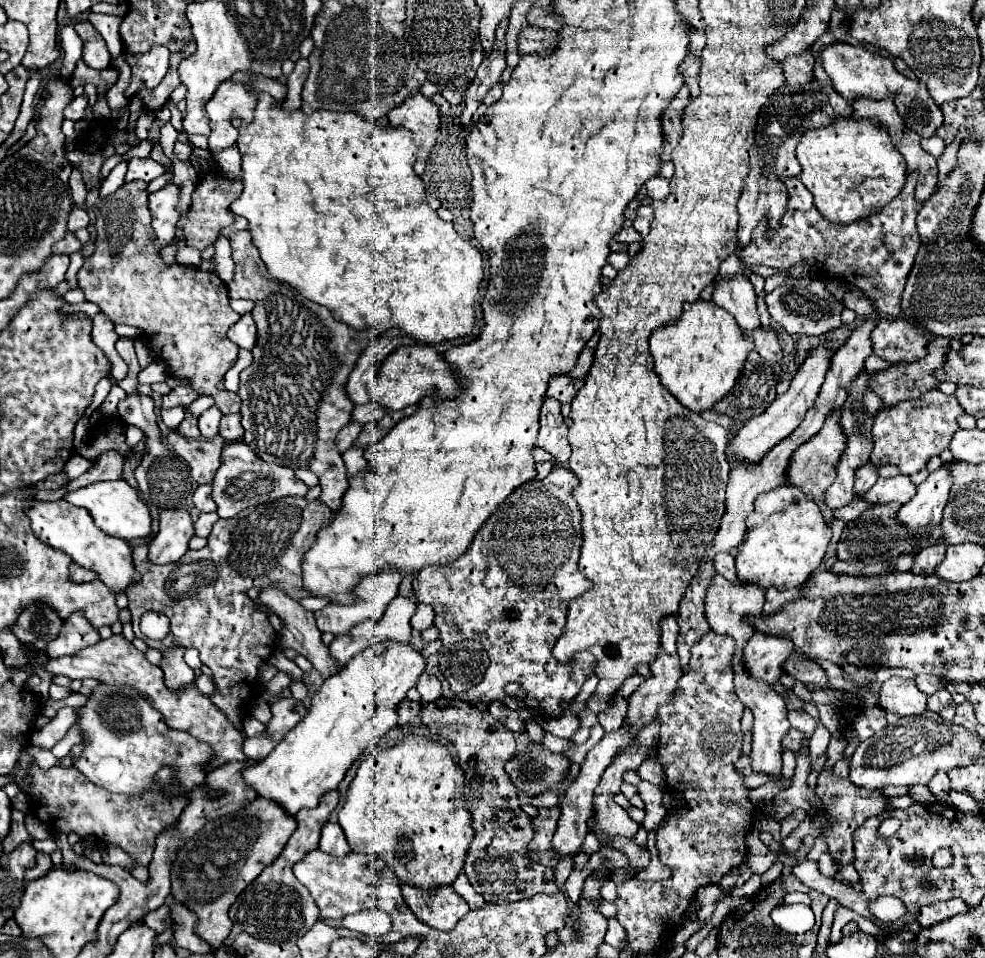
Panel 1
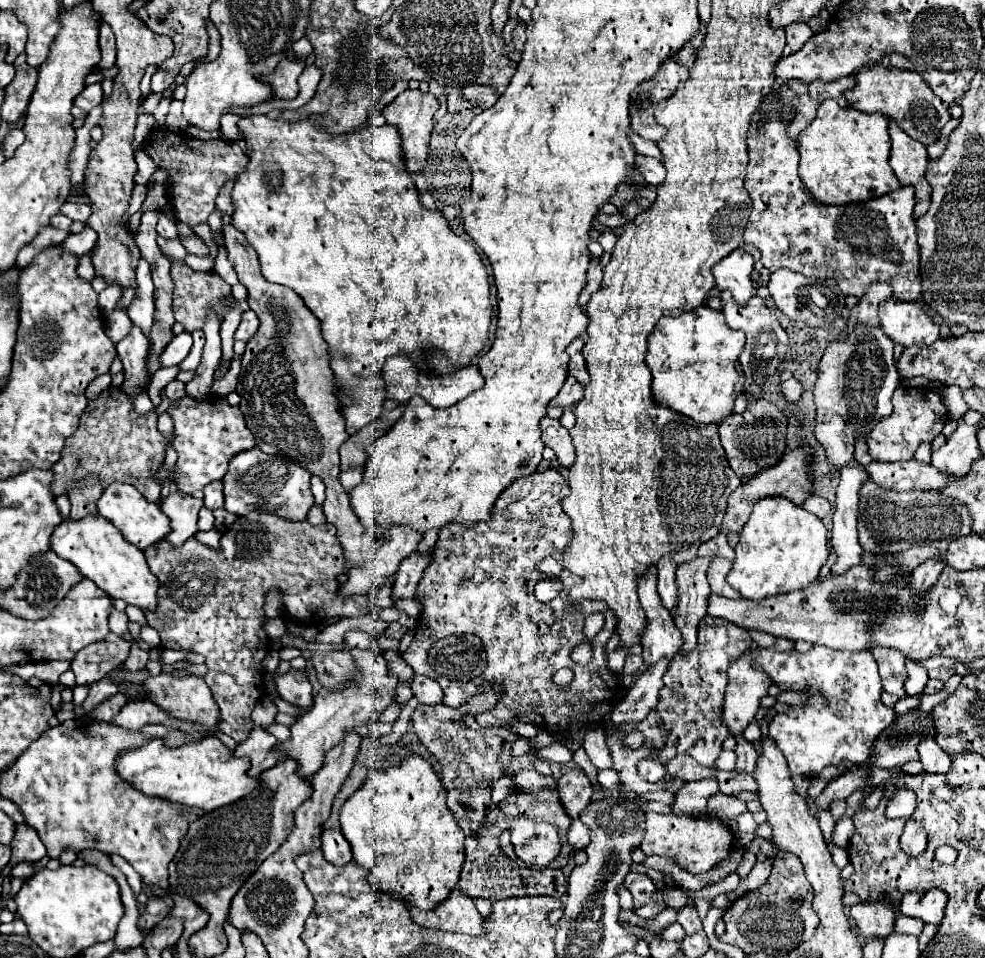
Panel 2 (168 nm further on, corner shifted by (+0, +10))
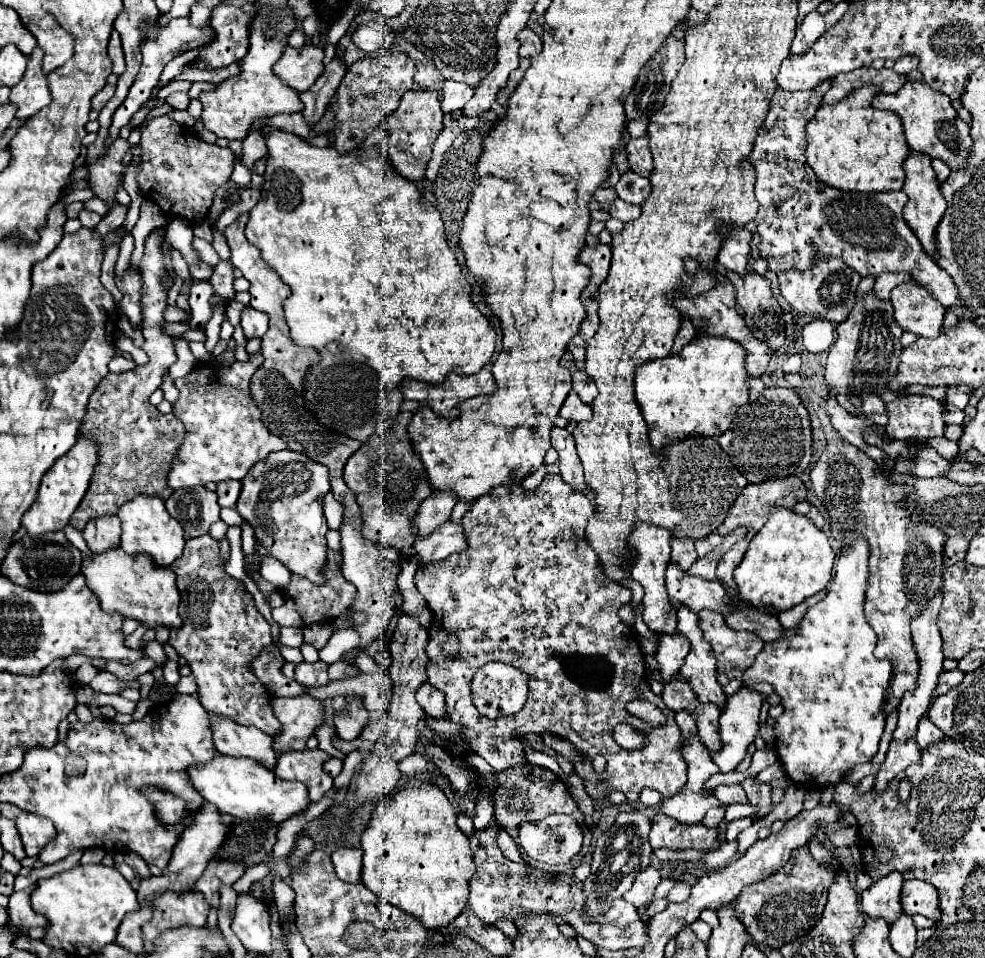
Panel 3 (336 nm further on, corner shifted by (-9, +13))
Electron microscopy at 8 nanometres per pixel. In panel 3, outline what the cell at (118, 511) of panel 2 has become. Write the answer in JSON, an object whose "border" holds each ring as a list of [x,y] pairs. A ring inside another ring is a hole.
{"border":[[[140,494],[140,496],[124,502],[124,506],[120,506],[118,518],[122,522],[122,548],[128,554],[146,552],[158,566],[170,566],[182,554],[184,542],[186,542],[184,528],[180,526],[180,522],[176,522],[168,514],[168,510],[164,508],[164,500],[160,500],[156,496]]]}

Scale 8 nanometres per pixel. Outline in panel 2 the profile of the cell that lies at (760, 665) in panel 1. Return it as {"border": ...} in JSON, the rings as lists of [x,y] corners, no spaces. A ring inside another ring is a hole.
{"border":[[[751,651],[735,661],[729,669],[729,685],[725,691],[725,703],[721,721],[727,725],[733,737],[739,737],[745,727],[753,721],[759,701],[767,695],[769,681],[763,673],[751,669]]]}

